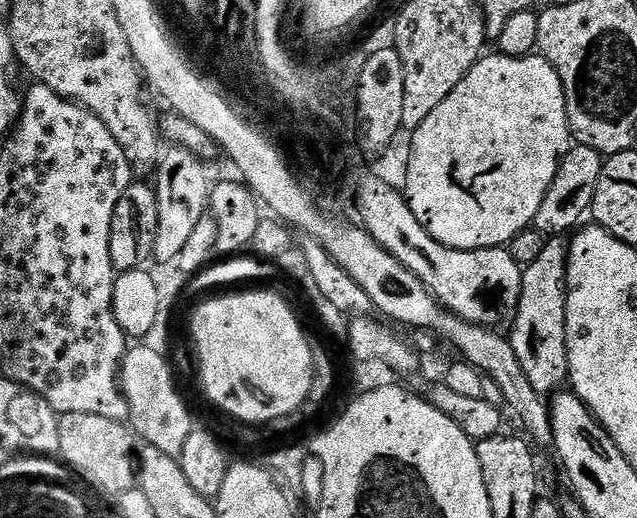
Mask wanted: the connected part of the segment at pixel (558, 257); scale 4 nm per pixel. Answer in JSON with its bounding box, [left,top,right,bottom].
[508,237,568,396]

